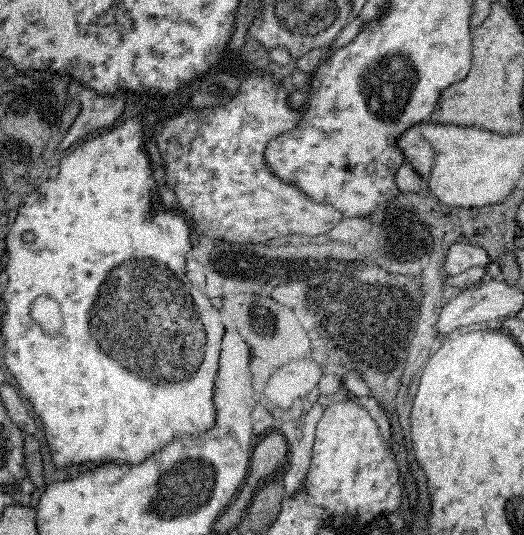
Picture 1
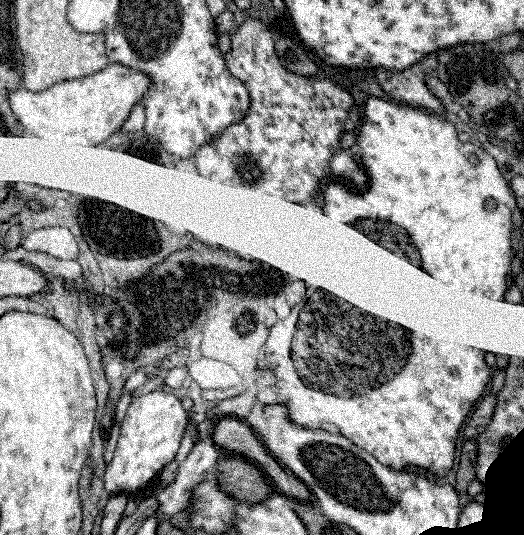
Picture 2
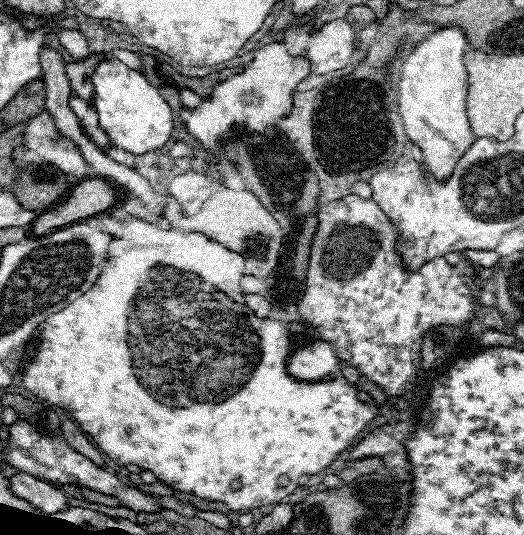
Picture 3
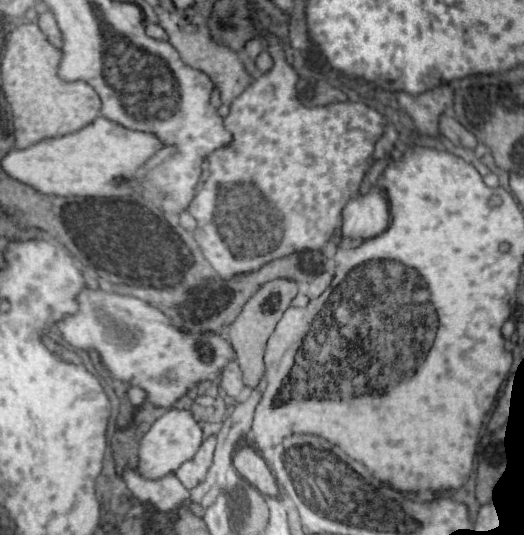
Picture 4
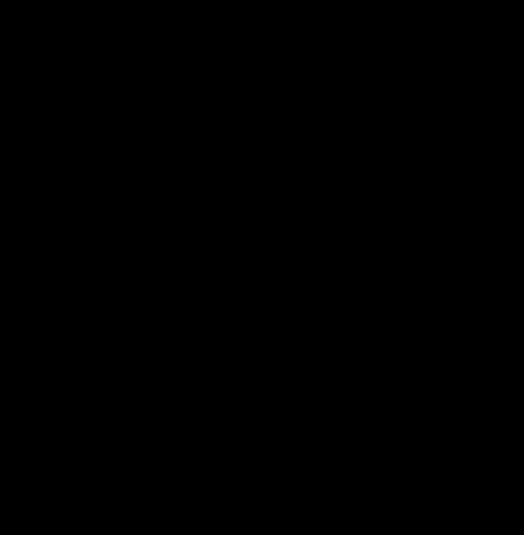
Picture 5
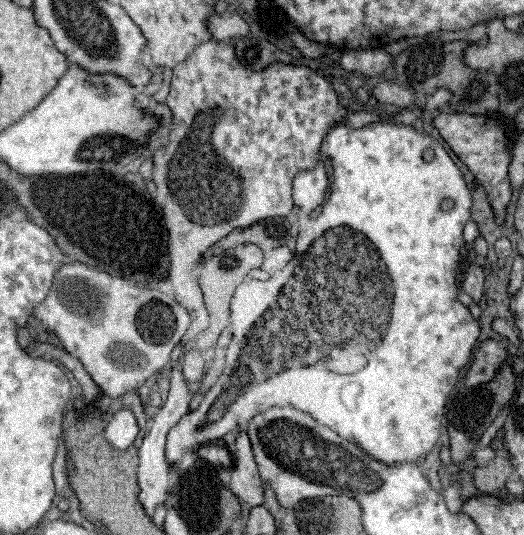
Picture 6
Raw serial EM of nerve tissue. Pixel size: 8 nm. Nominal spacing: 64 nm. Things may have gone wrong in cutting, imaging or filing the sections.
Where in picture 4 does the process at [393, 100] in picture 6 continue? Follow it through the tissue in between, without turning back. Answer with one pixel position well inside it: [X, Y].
[450, 128]

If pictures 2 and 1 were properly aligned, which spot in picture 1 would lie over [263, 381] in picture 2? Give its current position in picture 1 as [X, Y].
[243, 383]

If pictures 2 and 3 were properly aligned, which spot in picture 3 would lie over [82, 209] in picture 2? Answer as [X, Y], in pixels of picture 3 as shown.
[370, 87]

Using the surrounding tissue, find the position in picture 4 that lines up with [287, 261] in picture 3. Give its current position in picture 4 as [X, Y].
[275, 277]

